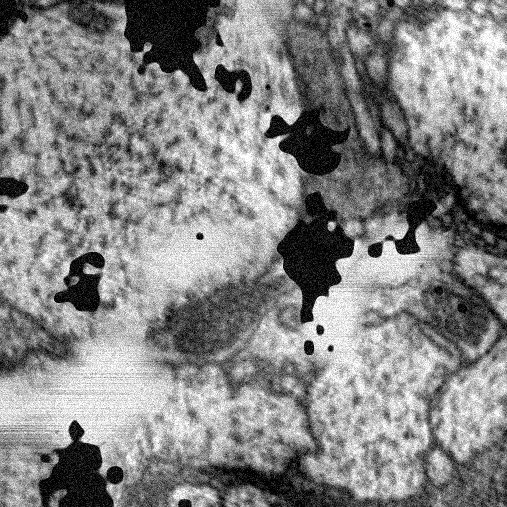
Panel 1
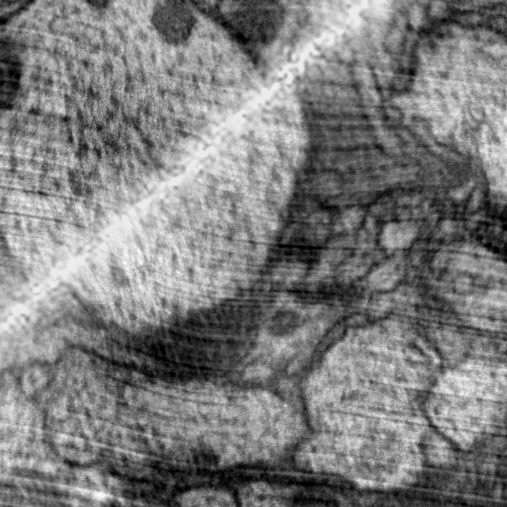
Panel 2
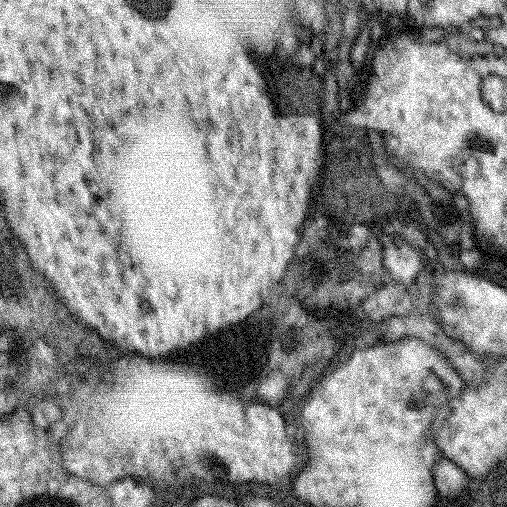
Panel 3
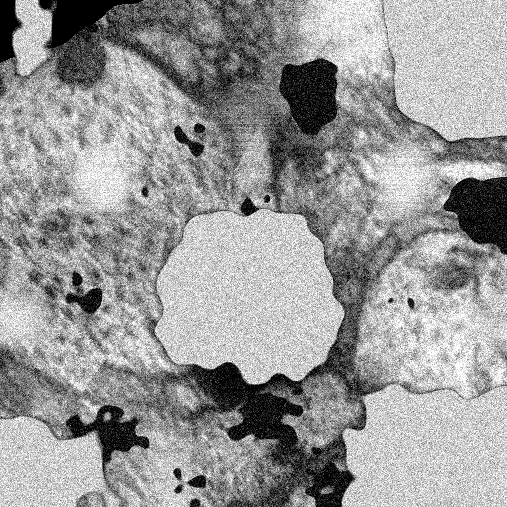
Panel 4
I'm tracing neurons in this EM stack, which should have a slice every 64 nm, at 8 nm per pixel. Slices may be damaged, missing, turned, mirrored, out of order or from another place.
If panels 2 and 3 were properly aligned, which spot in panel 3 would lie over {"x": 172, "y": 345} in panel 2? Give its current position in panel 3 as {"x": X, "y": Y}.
{"x": 198, "y": 362}

